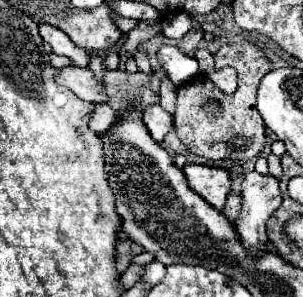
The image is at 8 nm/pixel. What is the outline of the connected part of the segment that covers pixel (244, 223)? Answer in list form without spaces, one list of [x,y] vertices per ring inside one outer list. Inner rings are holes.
[[[251,171],[243,179],[241,197],[243,197],[243,209],[235,223],[237,231],[241,235],[241,241],[247,253],[251,257],[261,257],[269,251],[265,223],[281,205],[279,181],[271,175],[263,177]]]

